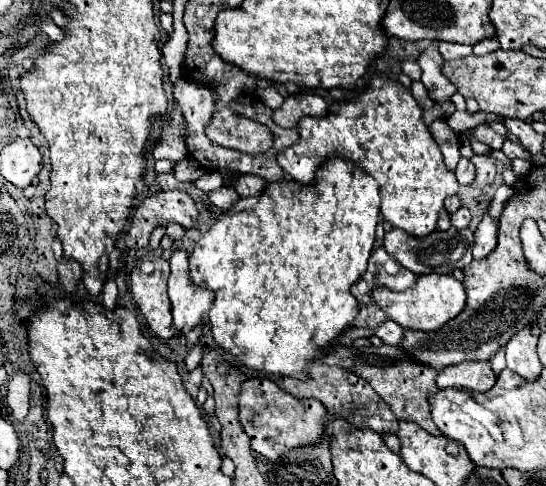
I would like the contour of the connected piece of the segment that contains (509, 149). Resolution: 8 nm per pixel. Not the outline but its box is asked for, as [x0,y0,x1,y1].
[502,140,530,160]

